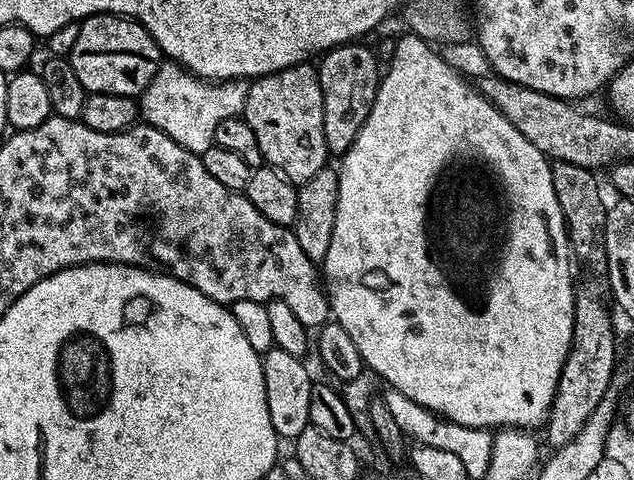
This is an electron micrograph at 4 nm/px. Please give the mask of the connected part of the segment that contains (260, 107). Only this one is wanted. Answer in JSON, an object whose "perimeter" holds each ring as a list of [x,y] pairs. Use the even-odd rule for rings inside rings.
{"perimeter":[[[302,64],[283,68],[274,74],[249,82],[246,108],[243,117],[247,124],[251,124],[251,132],[255,132],[255,140],[259,140],[259,152],[268,165],[283,172],[295,184],[311,180],[315,172],[326,169],[327,160],[331,155],[327,148],[327,140],[323,136],[323,92],[319,84],[317,66]]]}

